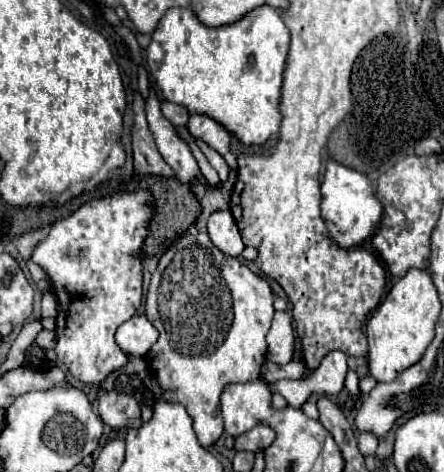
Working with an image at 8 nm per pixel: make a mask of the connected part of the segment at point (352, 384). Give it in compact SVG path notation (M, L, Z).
M349 369L345 378L344 386L349 391L350 395L359 395L359 377L355 371Z

